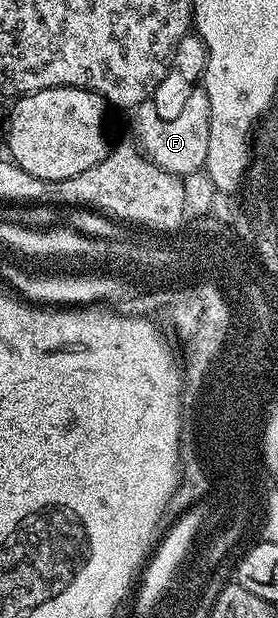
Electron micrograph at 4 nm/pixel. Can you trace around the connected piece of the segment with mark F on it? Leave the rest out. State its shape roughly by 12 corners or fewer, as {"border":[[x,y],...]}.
{"border":[[205,88],[172,121],[136,116],[139,150],[162,171],[199,172],[208,153]]}

